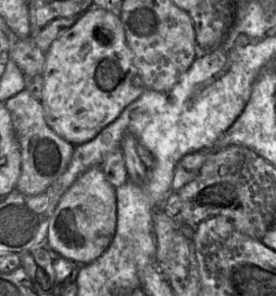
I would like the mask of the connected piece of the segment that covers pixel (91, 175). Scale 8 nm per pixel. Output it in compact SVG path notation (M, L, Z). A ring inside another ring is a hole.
M101 166L82 173L60 198L49 220L45 243L61 257L84 265L96 260L110 245L116 230L115 188L106 180Z

